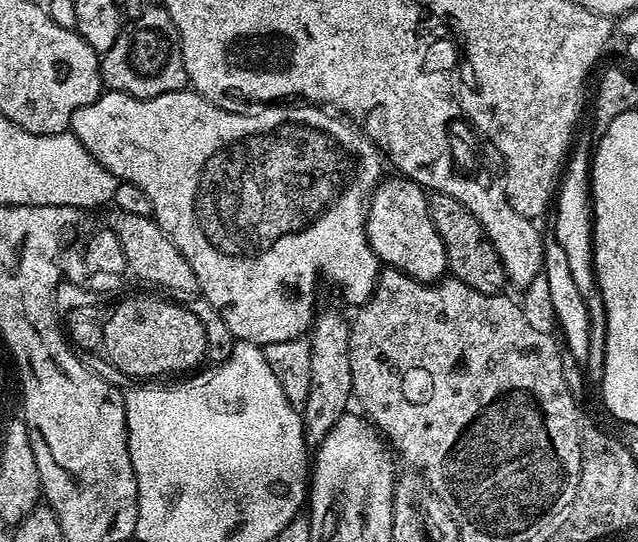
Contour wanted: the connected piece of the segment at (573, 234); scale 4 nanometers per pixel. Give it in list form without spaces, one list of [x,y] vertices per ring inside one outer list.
[[[580,137],[576,138],[565,170],[562,172],[563,184],[560,186],[559,196],[555,201],[555,209],[557,205],[555,236],[559,247],[563,247],[563,251],[567,255],[567,263],[571,267],[571,279],[575,279],[575,287],[579,287],[579,295],[583,295],[583,307],[587,307],[589,342],[587,343],[587,359],[583,362],[583,369],[585,369],[586,375],[593,380],[593,383],[597,383],[605,376],[607,311],[593,267],[593,226],[591,224],[591,185],[589,182],[593,141],[587,137]]]

